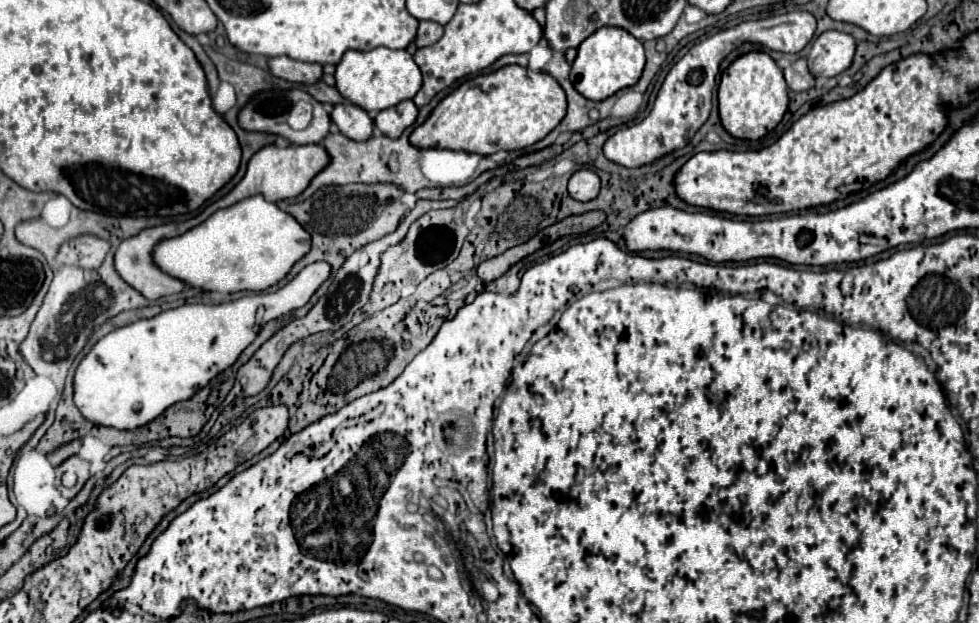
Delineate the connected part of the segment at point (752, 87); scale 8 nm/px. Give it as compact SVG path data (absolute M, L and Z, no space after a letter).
M746 52L738 56L724 72L718 86L718 104L722 126L736 138L758 140L772 132L788 110L788 86L782 70L766 52Z

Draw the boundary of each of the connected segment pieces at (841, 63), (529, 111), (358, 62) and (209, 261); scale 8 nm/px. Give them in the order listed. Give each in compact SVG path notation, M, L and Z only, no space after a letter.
M828 30L822 32L808 54L808 68L816 78L832 78L850 68L856 40L850 34Z
M504 66L496 72L480 74L462 82L452 94L442 98L430 116L414 128L410 134L410 144L416 148L448 148L476 152L482 156L494 154L498 150L522 150L552 132L562 122L562 116L566 116L566 94L550 74L532 72L522 66Z
M384 46L370 52L348 50L336 64L334 78L338 92L370 114L376 114L382 108L390 108L402 100L410 100L414 92L418 92L418 88L422 86L422 74L412 56L406 50L390 50Z
M250 196L228 208L216 210L202 224L182 236L162 238L154 250L154 264L186 286L208 292L262 292L282 280L288 270L310 250L310 234L274 202Z

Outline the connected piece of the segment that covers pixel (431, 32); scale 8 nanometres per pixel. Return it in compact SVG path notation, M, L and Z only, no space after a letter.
M426 20L426 22L418 24L418 32L416 32L416 40L414 42L416 42L418 48L424 48L424 46L430 46L430 44L438 42L442 38L442 34L444 34L442 24Z

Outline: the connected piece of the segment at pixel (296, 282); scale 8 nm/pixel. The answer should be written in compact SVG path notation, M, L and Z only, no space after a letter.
M314 262L302 268L286 286L278 288L276 292L262 294L262 306L266 310L264 322L304 306L328 276L330 276L330 266Z

